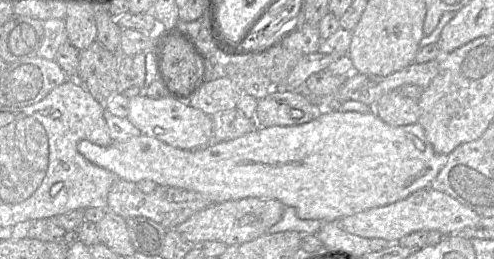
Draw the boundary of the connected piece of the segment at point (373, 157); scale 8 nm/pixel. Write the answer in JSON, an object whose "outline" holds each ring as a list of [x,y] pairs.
{"outline":[[[336,108],[319,110],[309,121],[300,125],[293,126],[256,126],[252,131],[219,143],[211,143],[205,147],[195,150],[182,150],[173,147],[161,140],[151,136],[140,134],[125,141],[113,141],[109,146],[99,146],[88,140],[81,140],[77,144],[78,152],[91,163],[114,173],[119,179],[138,183],[141,180],[150,180],[161,186],[171,186],[189,191],[198,192],[204,195],[212,204],[219,204],[225,201],[241,200],[246,198],[273,199],[280,201],[285,207],[293,207],[297,217],[301,220],[321,221],[330,223],[335,220],[351,216],[366,210],[386,206],[397,201],[406,199],[415,192],[426,190],[430,182],[436,177],[439,171],[445,166],[448,155],[437,153],[432,144],[428,141],[424,128],[413,123],[403,126],[392,126],[380,119],[374,111],[369,113],[340,111]]]}

